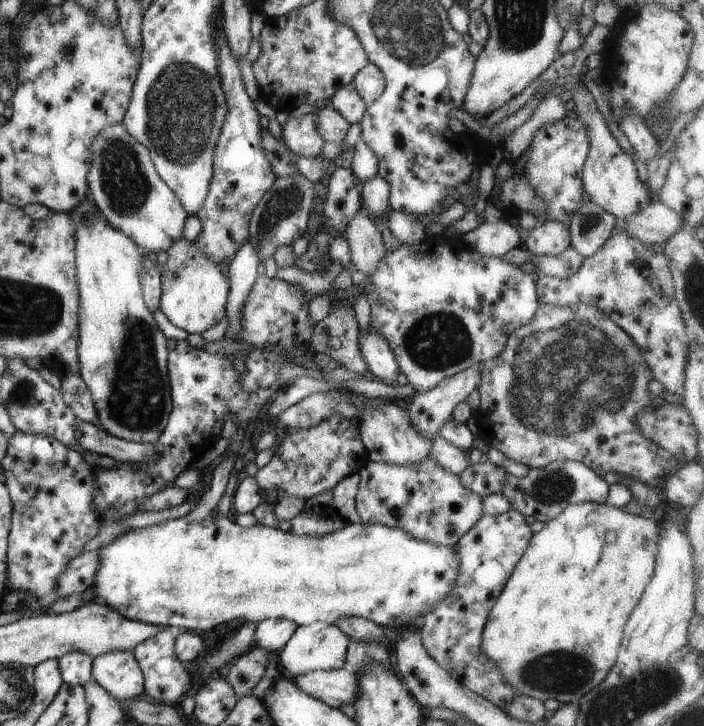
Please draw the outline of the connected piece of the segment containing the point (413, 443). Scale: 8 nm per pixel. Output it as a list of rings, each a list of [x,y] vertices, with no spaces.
[[[395,400],[389,402],[383,401],[383,404],[375,410],[365,408],[361,412],[361,420],[357,430],[359,438],[363,441],[363,446],[367,451],[367,460],[395,464],[395,466],[407,466],[407,464],[419,464],[421,460],[425,460],[429,455],[432,440],[421,436],[421,432],[415,432],[415,428],[409,424],[409,416],[405,414],[405,404],[401,406]]]

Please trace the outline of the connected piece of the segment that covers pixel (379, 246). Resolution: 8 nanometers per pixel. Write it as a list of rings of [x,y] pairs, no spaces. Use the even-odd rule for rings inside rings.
[[[365,208],[355,212],[345,227],[344,239],[347,241],[351,267],[367,276],[375,272],[377,262],[385,254],[379,229],[375,220],[369,218]]]

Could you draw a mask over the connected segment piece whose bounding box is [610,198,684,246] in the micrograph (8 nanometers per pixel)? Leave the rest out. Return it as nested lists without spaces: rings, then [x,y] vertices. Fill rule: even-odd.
[[[652,198],[637,214],[625,220],[615,219],[610,236],[615,232],[625,232],[641,242],[663,246],[683,224],[679,214]]]

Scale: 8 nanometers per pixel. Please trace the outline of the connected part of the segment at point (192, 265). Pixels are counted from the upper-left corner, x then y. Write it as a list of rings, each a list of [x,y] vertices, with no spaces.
[[[177,238],[166,250],[167,262],[162,266],[159,310],[173,326],[188,333],[199,333],[219,322],[225,314],[229,286],[219,264],[207,258],[193,241]]]

